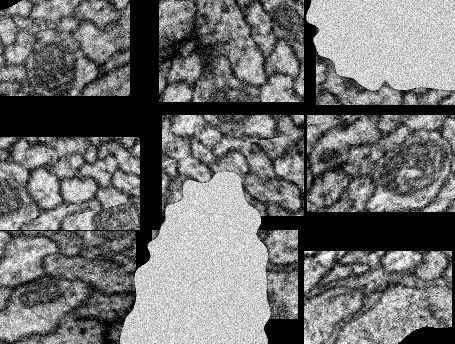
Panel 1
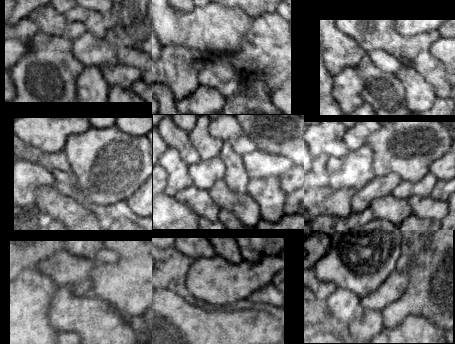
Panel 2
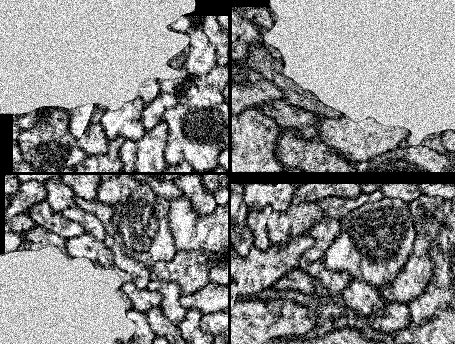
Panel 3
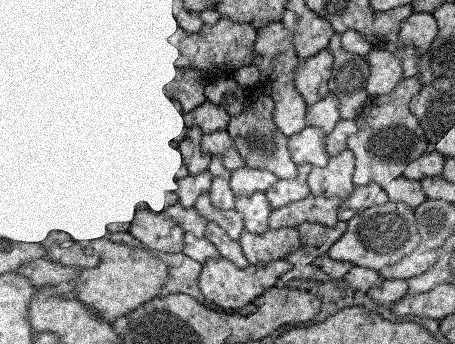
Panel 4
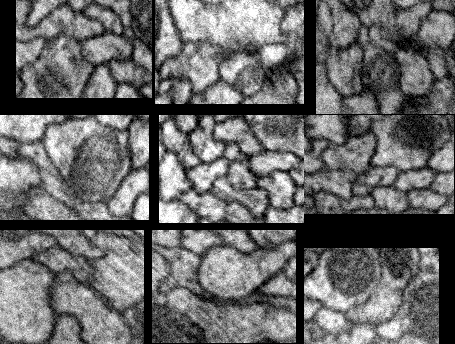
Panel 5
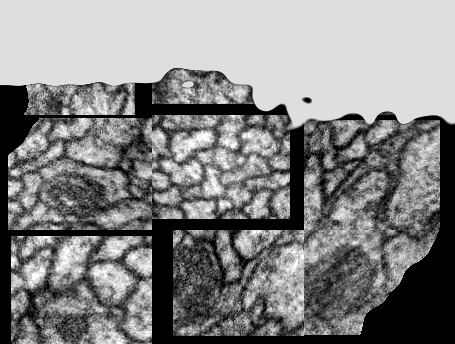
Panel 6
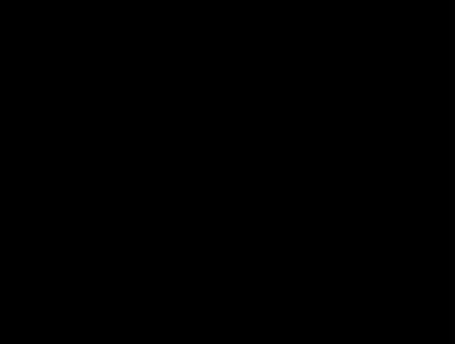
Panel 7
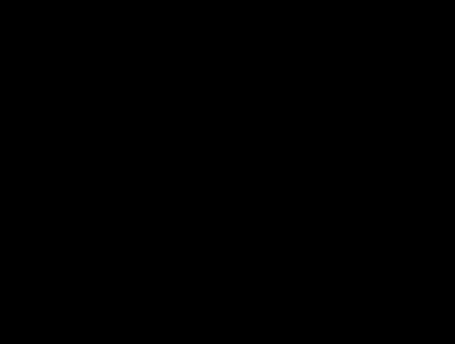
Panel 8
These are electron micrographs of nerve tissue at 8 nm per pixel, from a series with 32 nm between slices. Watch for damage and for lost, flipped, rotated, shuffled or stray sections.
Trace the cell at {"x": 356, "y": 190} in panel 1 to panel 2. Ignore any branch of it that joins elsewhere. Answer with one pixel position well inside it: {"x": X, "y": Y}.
{"x": 317, "y": 246}

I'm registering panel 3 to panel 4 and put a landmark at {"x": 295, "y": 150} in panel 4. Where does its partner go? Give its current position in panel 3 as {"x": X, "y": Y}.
{"x": 109, "y": 123}

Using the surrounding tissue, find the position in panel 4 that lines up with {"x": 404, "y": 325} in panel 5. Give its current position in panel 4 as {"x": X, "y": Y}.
{"x": 441, "y": 278}

